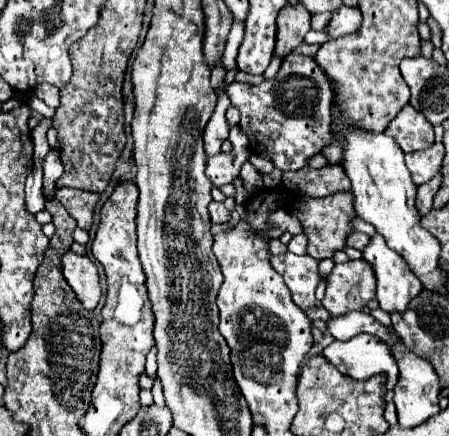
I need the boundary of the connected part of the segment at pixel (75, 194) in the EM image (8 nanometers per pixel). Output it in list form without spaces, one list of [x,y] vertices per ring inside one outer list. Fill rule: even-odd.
[[[56,188],[56,198],[68,210],[68,214],[78,222],[78,228],[88,230],[92,226],[94,206],[98,202],[96,192],[84,192],[74,188]]]

